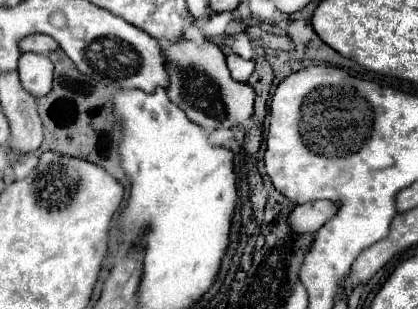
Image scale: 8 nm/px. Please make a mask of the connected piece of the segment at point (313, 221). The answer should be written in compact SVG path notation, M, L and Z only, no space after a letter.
M310 201L298 205L290 213L290 225L294 233L316 233L326 221L330 221L338 211L336 201Z

